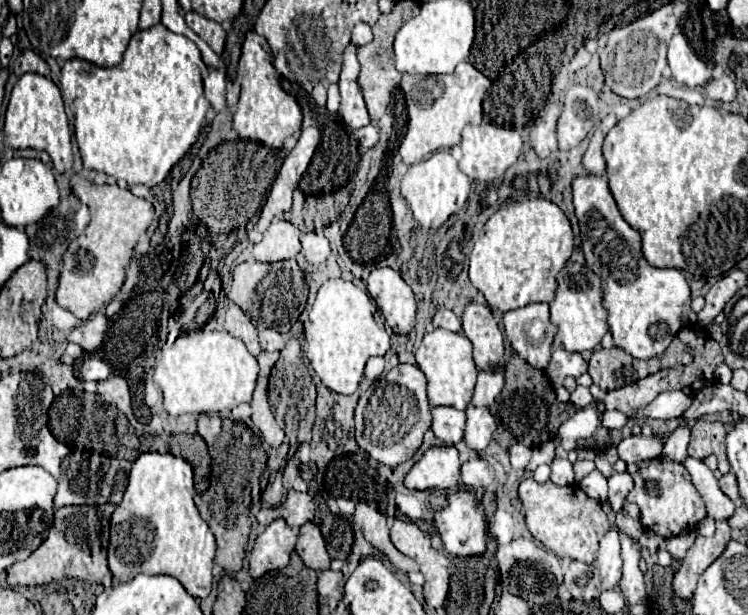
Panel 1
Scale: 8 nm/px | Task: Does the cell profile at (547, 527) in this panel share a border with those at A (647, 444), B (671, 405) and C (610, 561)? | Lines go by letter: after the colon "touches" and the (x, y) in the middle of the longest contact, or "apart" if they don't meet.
A: apart
B: apart
C: touches (599, 543)

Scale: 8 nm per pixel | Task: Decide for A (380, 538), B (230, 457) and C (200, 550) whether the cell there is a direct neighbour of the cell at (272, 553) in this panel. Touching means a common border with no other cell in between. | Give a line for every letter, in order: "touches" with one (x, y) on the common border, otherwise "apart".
A: apart
B: touches (252, 544)
C: apart

